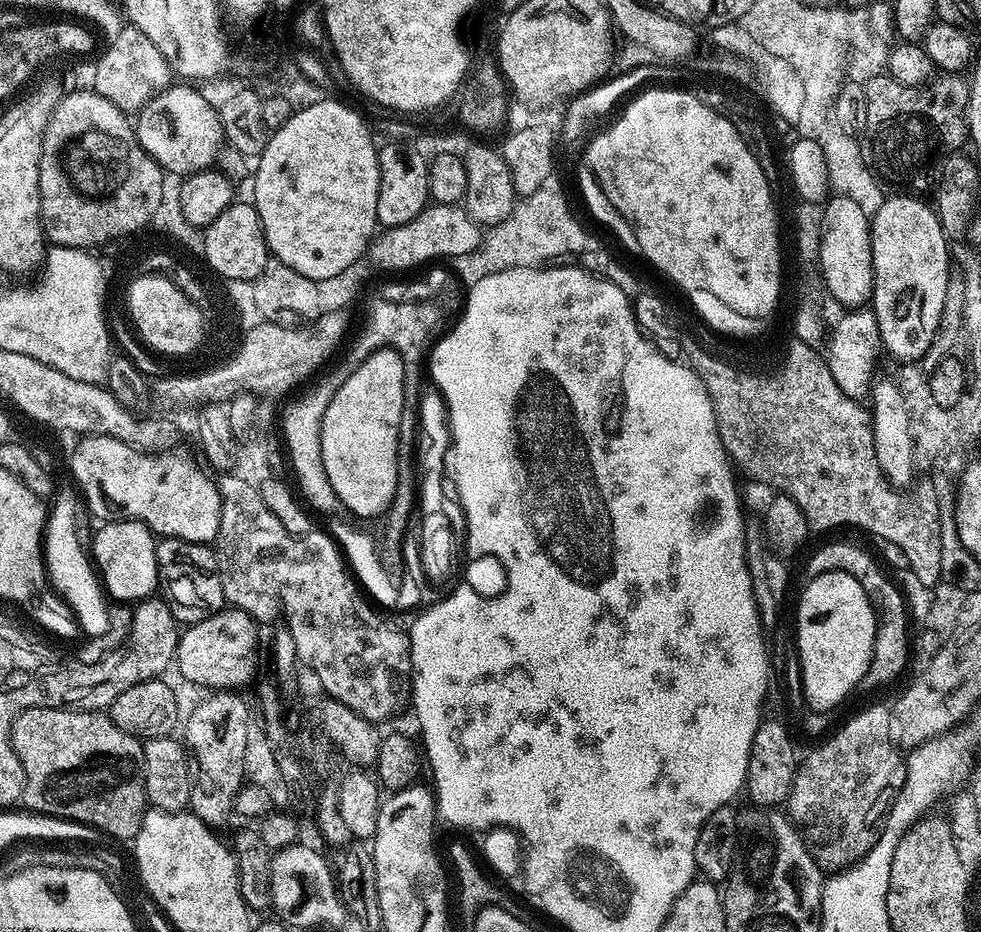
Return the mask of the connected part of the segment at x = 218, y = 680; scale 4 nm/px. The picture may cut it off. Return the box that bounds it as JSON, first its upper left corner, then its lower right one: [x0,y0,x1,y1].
[174,606,257,690]

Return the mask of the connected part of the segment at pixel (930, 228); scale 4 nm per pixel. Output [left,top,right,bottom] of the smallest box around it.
[870,194,950,361]

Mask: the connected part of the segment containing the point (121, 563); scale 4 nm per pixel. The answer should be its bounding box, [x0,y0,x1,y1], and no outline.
[90,520,160,602]

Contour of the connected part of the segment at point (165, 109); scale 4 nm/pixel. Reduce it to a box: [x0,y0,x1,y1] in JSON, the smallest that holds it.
[134,82,225,178]

